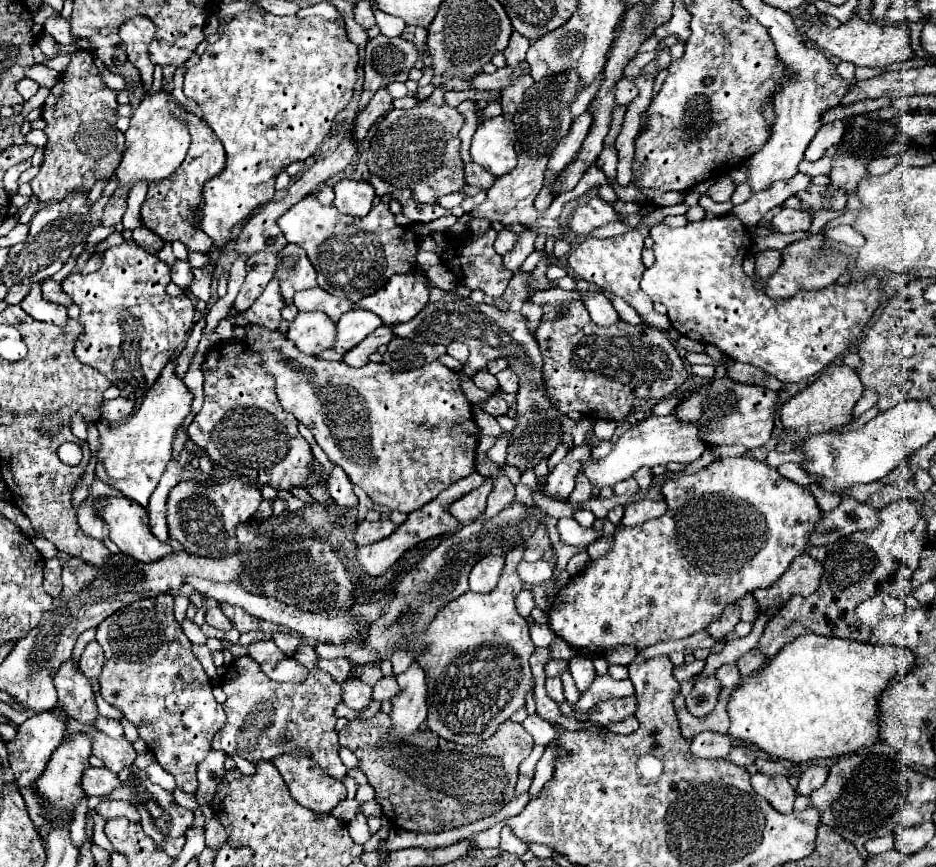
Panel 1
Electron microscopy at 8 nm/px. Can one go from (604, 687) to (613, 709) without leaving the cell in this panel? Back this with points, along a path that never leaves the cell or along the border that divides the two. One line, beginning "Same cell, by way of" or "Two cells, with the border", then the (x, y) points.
Two cells, with the border (583, 715), (600, 702), (635, 695)

